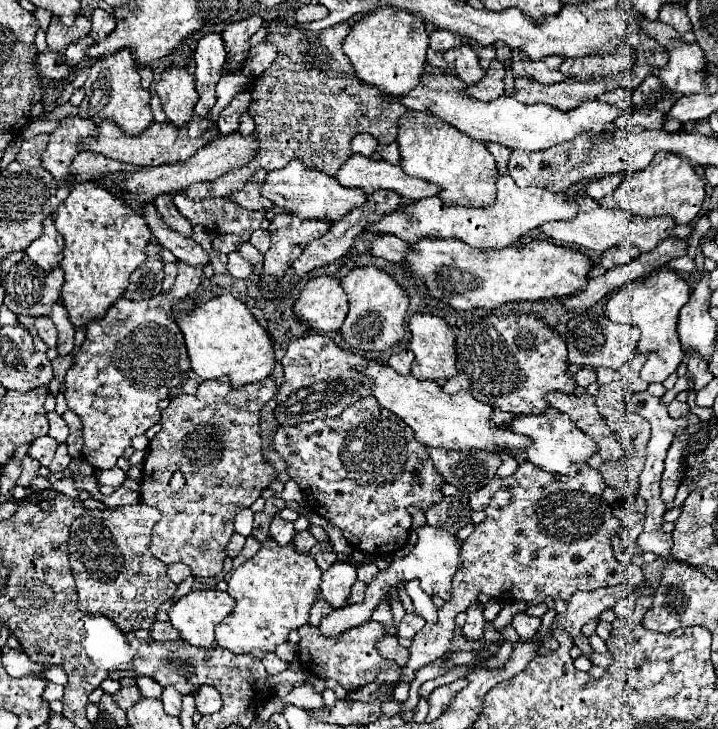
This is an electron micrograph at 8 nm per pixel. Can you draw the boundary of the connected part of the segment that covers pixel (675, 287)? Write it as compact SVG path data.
M654 270L641 281L634 281L610 296L606 302L606 316L612 322L620 324L636 324L642 332L638 340L638 354L646 356L646 362L640 370L642 380L646 382L664 382L676 368L682 364L684 352L678 342L676 324L678 324L678 310L690 298L690 286L672 270Z

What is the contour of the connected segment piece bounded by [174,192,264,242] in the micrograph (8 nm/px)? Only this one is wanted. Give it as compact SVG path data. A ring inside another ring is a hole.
M176 192L174 204L190 224L200 224L214 234L236 234L244 242L250 240L250 234L260 228L260 222L264 220L264 210L250 212L228 198L194 200L188 198L186 192Z

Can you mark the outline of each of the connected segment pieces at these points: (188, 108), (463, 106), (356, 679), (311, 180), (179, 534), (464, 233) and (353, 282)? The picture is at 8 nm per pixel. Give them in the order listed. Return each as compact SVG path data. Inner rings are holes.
M178 66L168 68L160 76L156 92L162 100L166 120L174 128L182 128L184 124L190 122L194 114L194 104L198 102L198 92L194 88L194 76L186 68Z
M428 70L422 74L418 88L414 88L408 96L402 96L402 104L408 104L410 110L430 112L430 114L446 120L448 124L460 128L462 132L466 132L468 136L472 136L476 140L496 142L496 144L508 146L510 150L522 148L522 150L530 150L530 152L546 150L546 148L558 146L562 142L572 142L576 136L586 134L586 132L592 136L600 136L622 114L630 114L630 112L624 112L616 106L610 106L610 104L598 102L598 100L582 102L578 108L568 110L568 112L562 112L562 110L546 106L546 104L528 106L510 96L500 96L492 102L464 100L464 96L458 96L458 92L462 92L460 88L462 88L462 80L456 78L454 74L448 74L442 70Z
M368 620L366 624L350 628L334 638L322 636L320 630L310 624L304 624L302 628L298 628L298 632L302 638L298 644L298 658L300 658L302 668L318 678L336 680L346 692L354 692L354 690L362 688L364 684L368 684L370 680L396 684L402 676L402 668L398 664L394 664L392 660L382 658L378 652L378 642L388 634L384 624L380 624L380 622Z
M300 160L290 162L282 170L270 172L266 176L260 192L268 200L272 200L276 206L284 208L290 214L296 214L298 218L304 218L304 220L328 220L330 224L342 220L346 214L350 214L350 210L360 208L360 206L364 206L368 202L368 196L362 190L344 188L332 176L328 176L324 172L314 172L314 170L306 168Z
M226 378L206 380L198 386L196 396L178 394L170 400L168 408L162 412L162 430L150 440L144 466L142 466L142 488L140 498L144 504L154 506L162 512L162 520L154 526L150 552L164 564L182 562L192 568L194 576L216 576L222 572L222 562L226 558L226 546L234 534L234 514L240 508L248 508L256 502L262 490L276 480L276 470L262 458L262 440L258 414L262 406L274 398L276 384L272 378L246 384L246 388L232 390ZM180 470L186 476L186 486L180 492L168 488L172 472Z
M498 176L498 196L492 206L486 208L466 208L466 206L448 206L442 204L438 196L422 198L418 202L412 202L408 206L398 208L390 216L384 216L374 228L368 228L352 246L354 254L368 252L370 240L378 232L386 234L396 234L398 238L406 242L418 242L422 238L460 238L468 246L474 248L498 248L498 246L510 246L514 244L520 236L524 236L528 230L534 230L550 220L574 220L576 210L578 210L578 192L570 190L560 190L554 192L550 188L520 188L514 184L510 176Z
M364 266L358 268L358 278L346 276L340 280L340 284L350 302L350 310L340 328L340 334L350 350L386 352L404 340L404 318L408 310L408 296L394 278L390 278L376 266Z

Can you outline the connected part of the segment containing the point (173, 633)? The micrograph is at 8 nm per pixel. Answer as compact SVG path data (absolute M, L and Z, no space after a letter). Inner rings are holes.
M154 622L152 628L150 628L150 632L152 632L152 638L160 640L160 642L166 642L166 640L178 642L178 640L182 640L180 632L176 628L172 628L170 622Z

